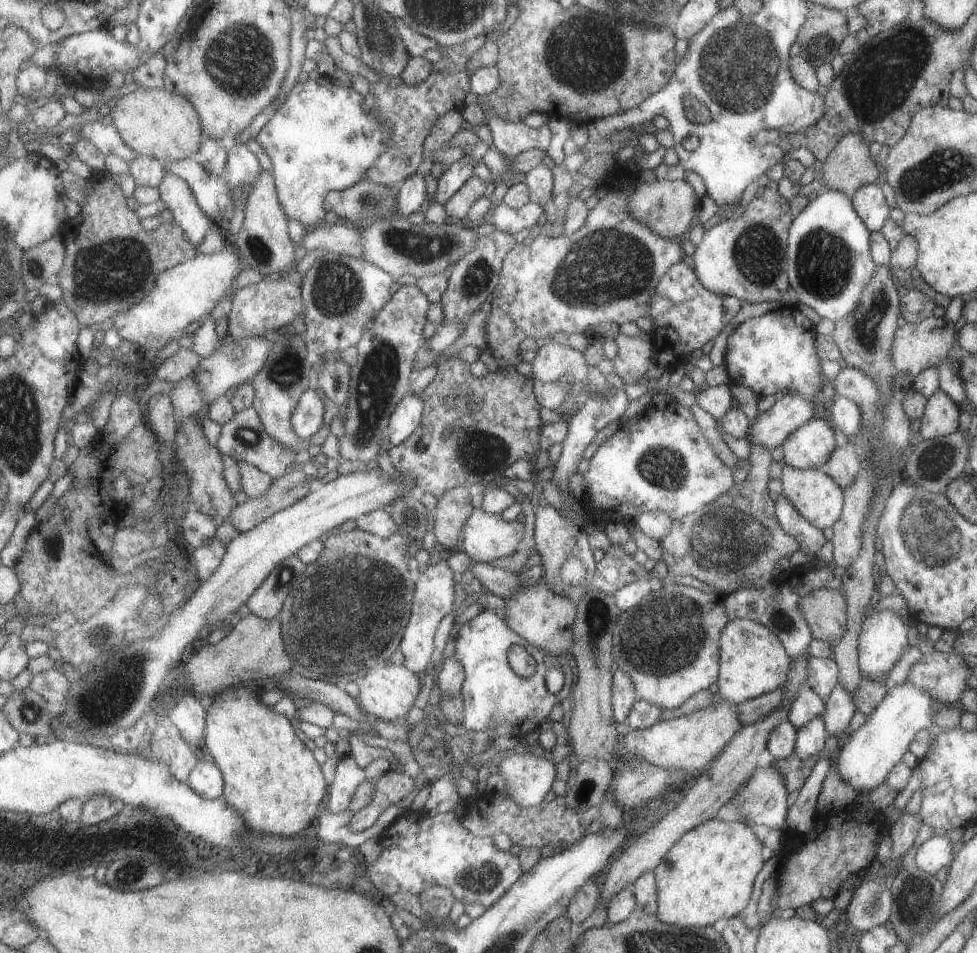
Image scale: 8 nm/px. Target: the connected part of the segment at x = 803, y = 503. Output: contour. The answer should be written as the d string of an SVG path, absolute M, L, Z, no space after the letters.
M783 466L783 474L781 474L781 486L783 486L783 494L791 500L791 504L795 506L795 510L815 528L825 530L831 528L837 518L841 518L841 510L843 510L843 488L837 486L837 482L833 482L831 476L823 474L819 468L817 470L795 470L789 466Z

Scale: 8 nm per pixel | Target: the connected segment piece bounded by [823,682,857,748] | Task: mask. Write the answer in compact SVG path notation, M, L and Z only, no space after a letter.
M837 682L837 686L831 690L829 698L825 700L825 710L823 710L823 722L825 730L829 736L837 736L839 748L847 744L847 738L839 738L839 734L847 728L851 716L855 714L855 704L849 694L849 690Z

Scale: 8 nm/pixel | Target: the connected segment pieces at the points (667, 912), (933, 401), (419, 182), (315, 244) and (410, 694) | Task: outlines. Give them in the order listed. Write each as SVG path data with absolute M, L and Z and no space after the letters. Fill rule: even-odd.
M711 818L687 832L655 870L659 882L659 918L681 928L713 926L721 918L731 920L749 900L755 874L761 870L761 842L741 822Z
M937 390L935 394L931 394L927 398L927 404L921 416L921 426L919 426L921 440L937 440L957 432L959 414L961 410L945 392Z
M425 170L407 178L397 194L397 214L403 218L409 218L413 212L421 212L427 204L427 182L425 182Z
M317 224L305 228L305 236L299 242L307 252L323 250L327 254L345 254L359 258L363 254L361 232L351 224Z
M387 664L383 668L371 670L361 682L361 690L359 690L359 706L365 710L367 716L383 720L383 722L397 722L407 718L407 714L411 712L411 708L415 706L415 700L421 692L421 680L419 676L415 676L415 672L411 672L405 664L395 666L395 664Z

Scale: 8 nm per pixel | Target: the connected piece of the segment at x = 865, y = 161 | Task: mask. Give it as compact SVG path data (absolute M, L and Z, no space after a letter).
M847 134L821 162L823 192L839 192L851 198L857 188L873 184L879 178L875 160L867 152L869 142L861 134Z

